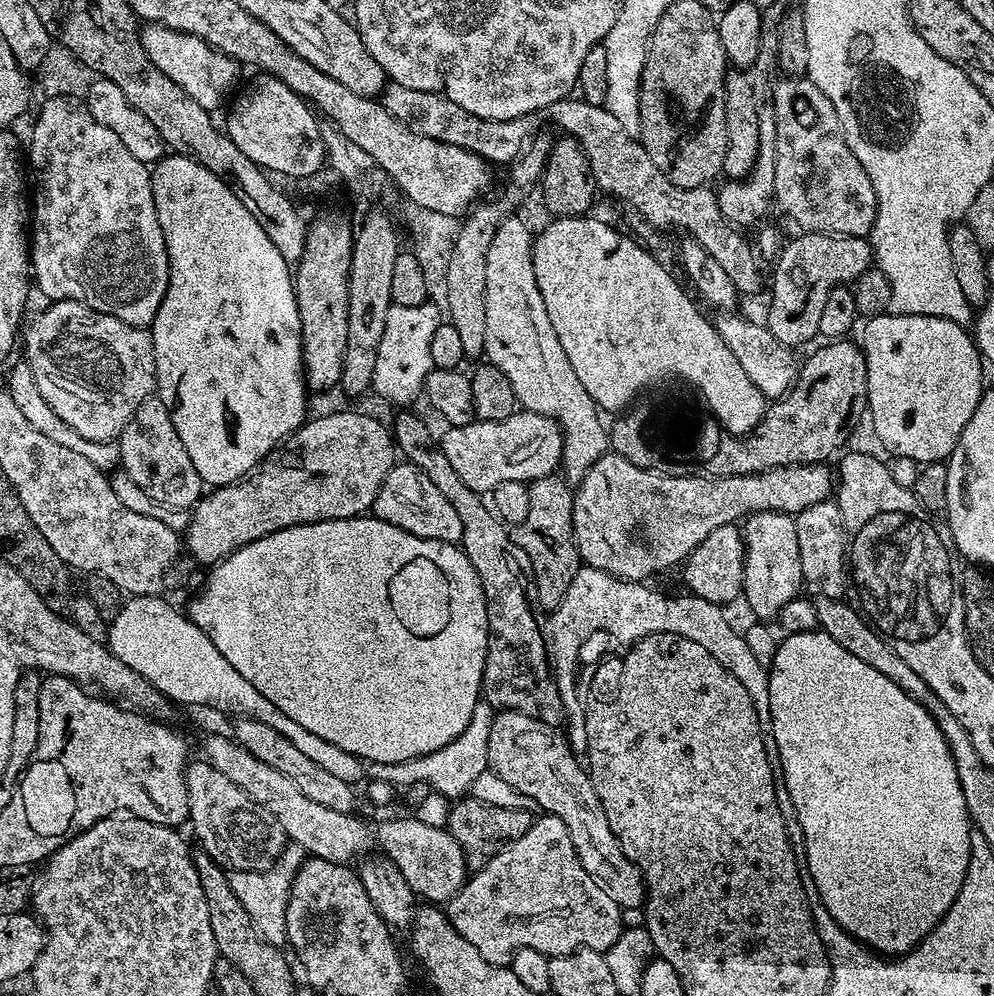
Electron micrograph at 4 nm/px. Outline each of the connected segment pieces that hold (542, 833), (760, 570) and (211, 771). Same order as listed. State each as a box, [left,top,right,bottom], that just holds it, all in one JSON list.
[[446,814,626,964],[742,512,806,622],[184,759,286,872]]

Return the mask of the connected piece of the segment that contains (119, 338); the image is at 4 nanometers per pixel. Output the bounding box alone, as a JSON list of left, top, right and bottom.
[22,300,156,441]

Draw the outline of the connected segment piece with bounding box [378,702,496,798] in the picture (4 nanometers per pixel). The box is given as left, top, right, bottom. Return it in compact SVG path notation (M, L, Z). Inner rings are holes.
M487 702L474 706L474 714L470 722L466 722L466 730L454 738L454 742L446 742L442 750L434 750L425 756L407 760L401 764L379 765L378 772L384 780L393 780L396 784L429 784L427 787L449 798L464 798L471 793L478 774L489 771L488 755L490 754L490 726L494 722L496 712Z

